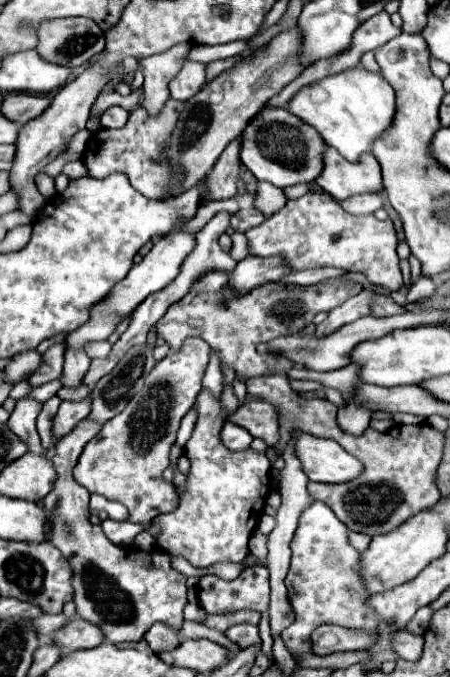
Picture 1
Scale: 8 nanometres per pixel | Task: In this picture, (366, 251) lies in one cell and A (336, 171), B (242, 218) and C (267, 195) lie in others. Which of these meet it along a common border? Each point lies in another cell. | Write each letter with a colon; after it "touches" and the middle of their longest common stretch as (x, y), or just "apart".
A: touches (328, 193)
B: touches (256, 225)
C: touches (278, 210)

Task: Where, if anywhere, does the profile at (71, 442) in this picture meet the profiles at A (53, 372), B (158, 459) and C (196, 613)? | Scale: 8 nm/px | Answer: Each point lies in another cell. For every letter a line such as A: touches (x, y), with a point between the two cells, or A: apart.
A: apart
B: touches (78, 460)
C: touches (183, 610)

